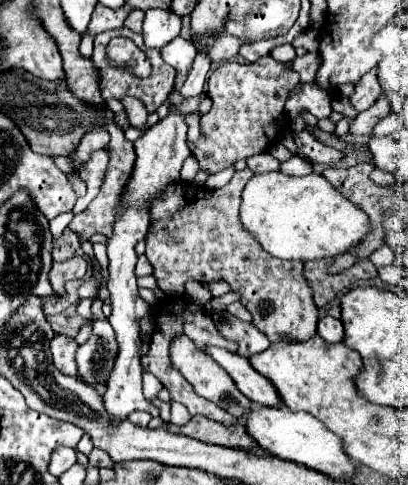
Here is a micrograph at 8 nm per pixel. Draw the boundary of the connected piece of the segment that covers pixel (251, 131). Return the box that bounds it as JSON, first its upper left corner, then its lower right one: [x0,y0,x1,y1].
[190,55,300,173]

